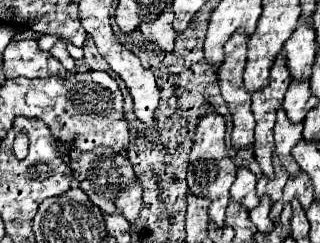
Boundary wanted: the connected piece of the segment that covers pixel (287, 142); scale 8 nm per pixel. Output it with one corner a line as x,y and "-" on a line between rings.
284,110
278,112
276,118
276,126
274,126
274,142
276,142
276,154
284,166
284,170
288,172
290,178
298,176
302,170
300,166
294,164
292,160
292,148
300,142
300,128
302,124
292,124
286,116

